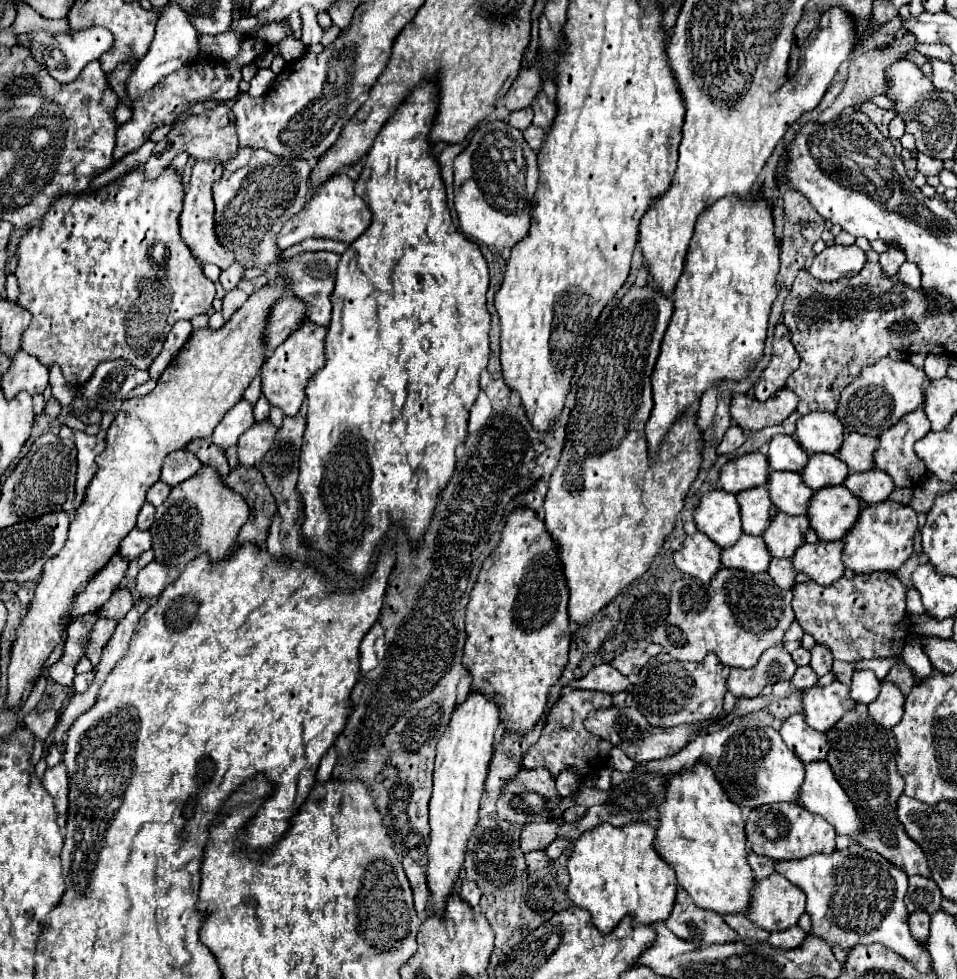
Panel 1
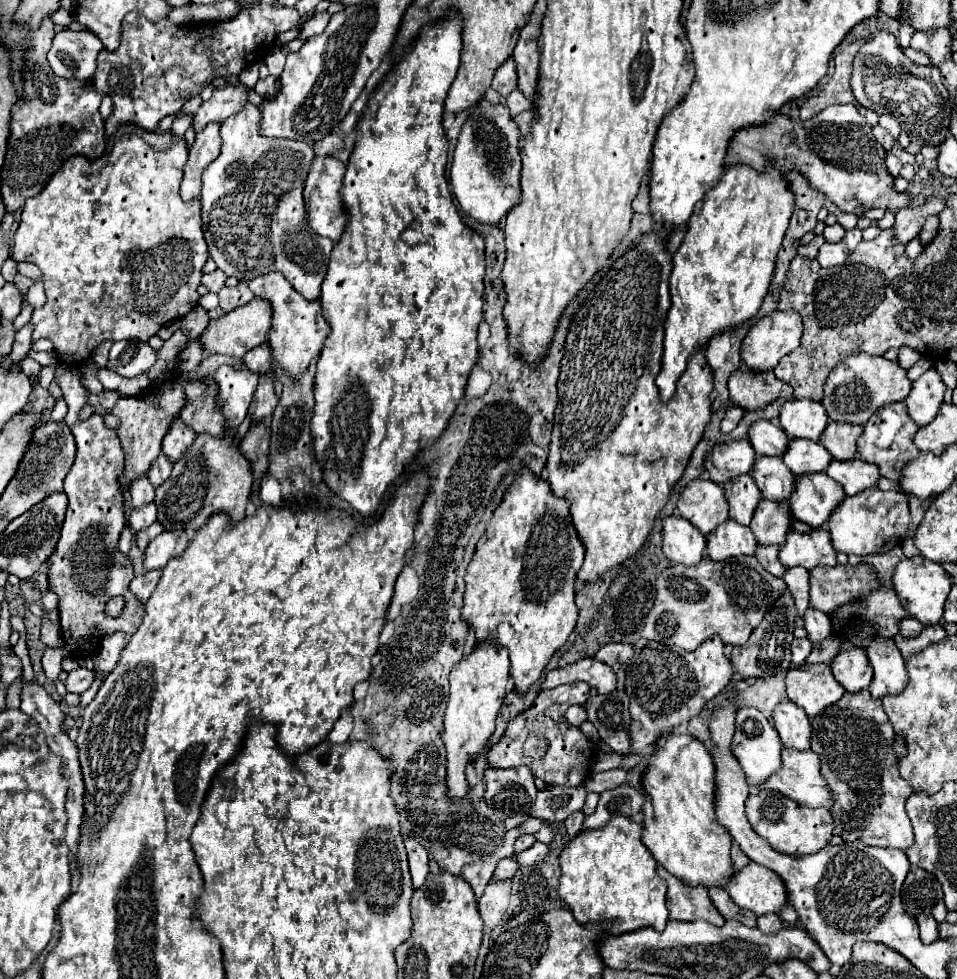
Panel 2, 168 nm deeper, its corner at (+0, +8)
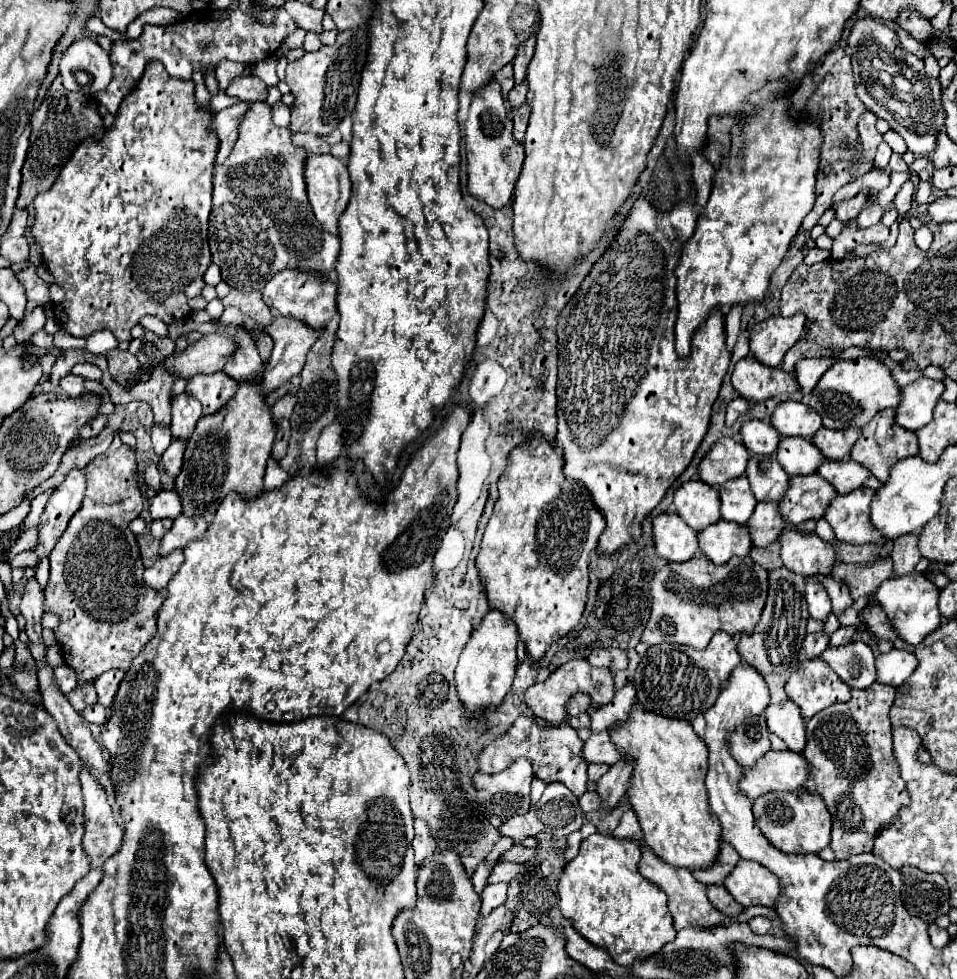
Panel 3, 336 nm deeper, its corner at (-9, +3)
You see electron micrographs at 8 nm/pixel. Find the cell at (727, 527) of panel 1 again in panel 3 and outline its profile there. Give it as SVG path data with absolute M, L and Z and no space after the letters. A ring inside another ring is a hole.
M699 479L683 483L673 497L677 515L695 531L717 523L719 517L719 497L715 489Z

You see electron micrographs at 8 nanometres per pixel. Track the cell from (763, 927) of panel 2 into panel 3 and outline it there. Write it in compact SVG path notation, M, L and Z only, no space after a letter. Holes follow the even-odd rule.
M753 917L749 921L749 927L753 929L753 933L759 933L759 935L765 935L769 929L771 929L771 921L767 917Z

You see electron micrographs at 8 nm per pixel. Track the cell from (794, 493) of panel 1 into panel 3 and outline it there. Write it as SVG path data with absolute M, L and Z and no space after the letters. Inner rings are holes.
M753 455L747 463L745 477L749 479L751 491L757 501L779 501L785 495L785 487L789 485L789 475L781 469L773 455Z

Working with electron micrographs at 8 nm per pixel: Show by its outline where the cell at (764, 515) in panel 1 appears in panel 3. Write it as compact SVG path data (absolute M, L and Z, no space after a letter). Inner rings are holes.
M745 475L725 481L723 485L717 487L719 501L721 501L721 519L733 521L739 525L745 525L745 521L751 517L757 499L751 493L749 481Z

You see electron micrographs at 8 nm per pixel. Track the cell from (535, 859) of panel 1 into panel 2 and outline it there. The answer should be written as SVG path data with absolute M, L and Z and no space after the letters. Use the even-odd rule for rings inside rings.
M512 854L512 856L502 858L502 860L498 862L494 876L496 876L498 880L506 880L506 878L512 878L518 870L520 870L520 864L516 864L516 854Z

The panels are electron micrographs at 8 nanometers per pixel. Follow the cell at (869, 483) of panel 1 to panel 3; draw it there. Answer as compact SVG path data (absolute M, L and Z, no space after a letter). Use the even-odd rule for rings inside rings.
M845 457L841 461L829 461L825 459L819 467L817 467L817 473L829 481L835 491L839 495L845 495L845 493L851 493L853 489L861 487L865 483L865 479L869 477L869 471L863 469L861 465L857 465L853 459Z

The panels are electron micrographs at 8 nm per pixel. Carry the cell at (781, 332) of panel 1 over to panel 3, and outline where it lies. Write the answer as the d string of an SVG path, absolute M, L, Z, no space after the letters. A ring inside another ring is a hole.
M795 313L791 317L783 317L783 315L773 315L761 323L757 323L751 329L751 353L767 367L779 367L783 361L783 355L795 345L795 341L799 339L801 331L805 327L805 315Z

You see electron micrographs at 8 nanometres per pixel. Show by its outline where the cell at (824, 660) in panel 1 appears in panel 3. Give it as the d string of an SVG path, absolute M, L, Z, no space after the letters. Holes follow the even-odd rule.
M815 577L805 579L805 599L809 605L809 615L825 621L827 615L831 613L831 599L829 599L825 587Z

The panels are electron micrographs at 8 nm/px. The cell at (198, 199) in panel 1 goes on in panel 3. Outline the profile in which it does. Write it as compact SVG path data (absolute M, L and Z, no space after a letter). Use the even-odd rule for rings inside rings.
M237 103L229 109L223 109L219 113L215 113L213 117L213 131L217 133L219 137L219 153L217 153L217 163L223 163L235 141L237 141L237 129L239 129L239 123L241 123L241 117L245 117L245 113L249 111L249 105L245 103Z

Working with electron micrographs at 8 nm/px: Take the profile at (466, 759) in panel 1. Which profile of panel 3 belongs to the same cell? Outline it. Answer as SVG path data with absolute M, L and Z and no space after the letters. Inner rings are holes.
M489 609L487 615L481 619L479 627L473 629L465 649L459 655L459 665L455 669L455 681L459 697L469 711L479 709L495 709L511 689L515 669L517 669L517 625L505 617L505 613L497 613Z

